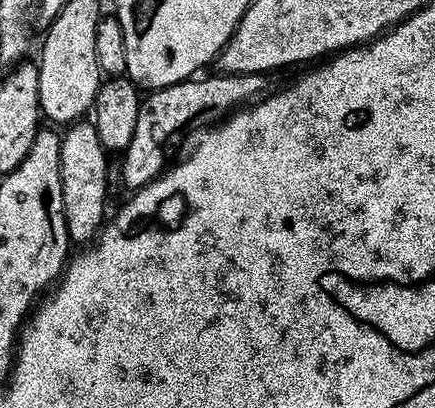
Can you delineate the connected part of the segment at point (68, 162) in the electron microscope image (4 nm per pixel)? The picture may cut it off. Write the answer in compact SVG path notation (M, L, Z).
M88 120L71 123L63 131L60 143L62 144L62 160L60 161L62 200L64 201L64 219L68 237L73 243L88 244L100 233L106 221L104 201L108 198L108 158L110 154L104 149L102 140L98 140L95 125Z

